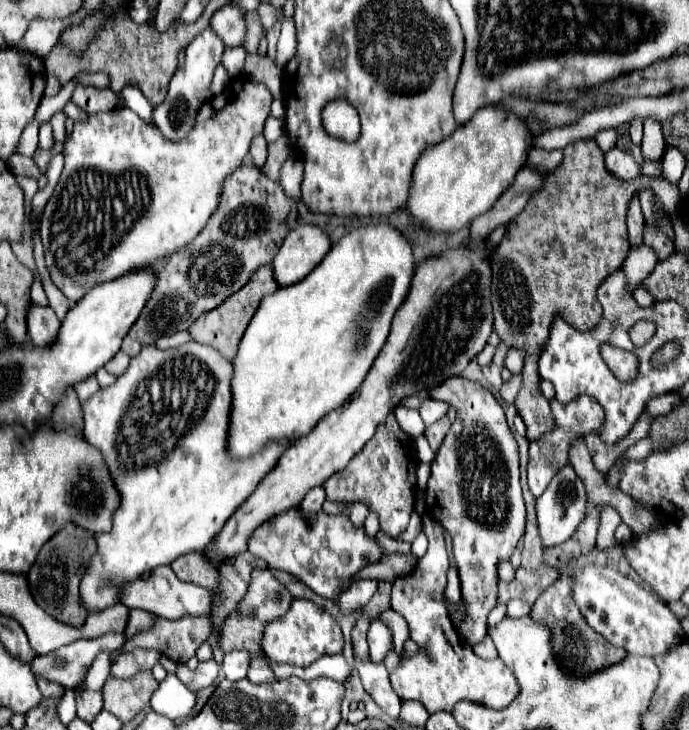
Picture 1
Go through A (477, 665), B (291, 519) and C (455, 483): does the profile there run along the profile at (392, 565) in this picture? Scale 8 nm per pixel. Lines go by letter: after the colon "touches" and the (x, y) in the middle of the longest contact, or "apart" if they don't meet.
A: touches (407, 573)
B: touches (362, 568)
C: apart

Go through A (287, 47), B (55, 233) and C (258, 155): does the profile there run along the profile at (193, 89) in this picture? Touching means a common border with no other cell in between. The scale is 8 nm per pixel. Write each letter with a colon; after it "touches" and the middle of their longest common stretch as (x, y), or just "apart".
A: apart
B: touches (185, 134)
C: apart

